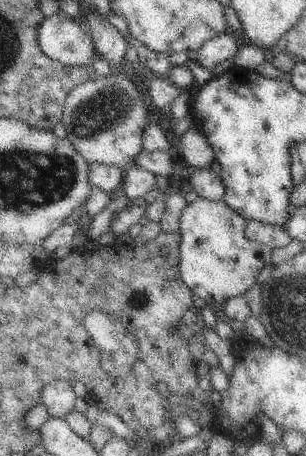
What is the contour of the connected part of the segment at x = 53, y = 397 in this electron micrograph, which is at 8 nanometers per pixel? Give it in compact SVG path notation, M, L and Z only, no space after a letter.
M54 380L44 386L42 394L43 406L54 418L66 418L75 409L73 384L68 380Z

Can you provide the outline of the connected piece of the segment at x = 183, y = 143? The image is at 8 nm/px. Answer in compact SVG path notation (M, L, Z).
M192 125L190 129L181 136L179 144L184 155L184 160L186 160L186 163L188 163L190 167L195 167L196 171L212 168L215 155L210 142L206 140L205 134L198 130L198 126Z

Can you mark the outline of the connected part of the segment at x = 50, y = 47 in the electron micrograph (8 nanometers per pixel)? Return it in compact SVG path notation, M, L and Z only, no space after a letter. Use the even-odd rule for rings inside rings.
M61 13L42 20L38 44L46 56L65 66L91 66L97 56L83 20L72 20Z

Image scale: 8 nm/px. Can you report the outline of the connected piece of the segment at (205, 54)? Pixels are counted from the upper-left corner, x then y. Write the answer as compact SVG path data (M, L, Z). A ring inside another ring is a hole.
M231 31L223 33L208 40L200 50L198 50L197 63L209 72L212 72L218 64L228 62L236 55L240 48L241 40L239 35Z

